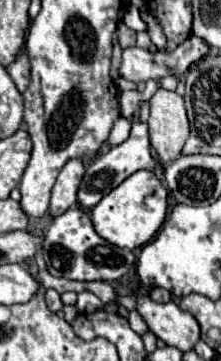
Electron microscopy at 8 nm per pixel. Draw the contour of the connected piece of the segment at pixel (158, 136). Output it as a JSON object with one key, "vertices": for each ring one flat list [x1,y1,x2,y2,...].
{"vertices":[[160,86,150,98,148,132,152,148,160,156,162,164,174,162,180,156,180,150,190,134,184,98]]}

